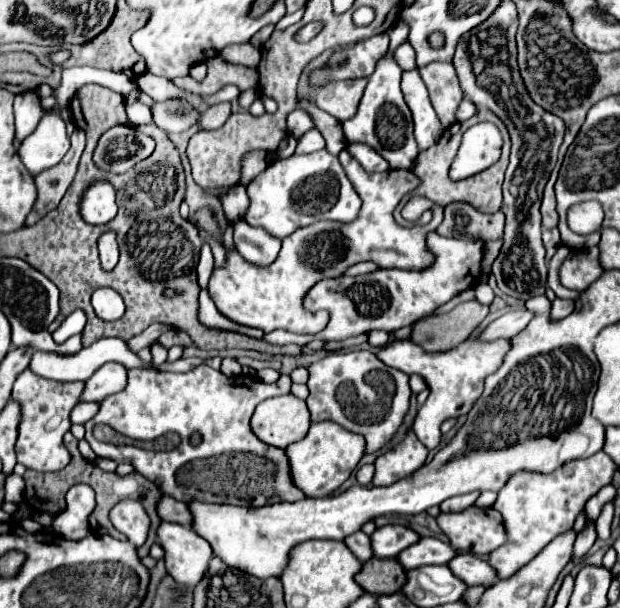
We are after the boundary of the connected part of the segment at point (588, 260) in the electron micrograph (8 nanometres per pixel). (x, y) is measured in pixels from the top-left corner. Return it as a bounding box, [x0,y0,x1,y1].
[558,248,602,292]

